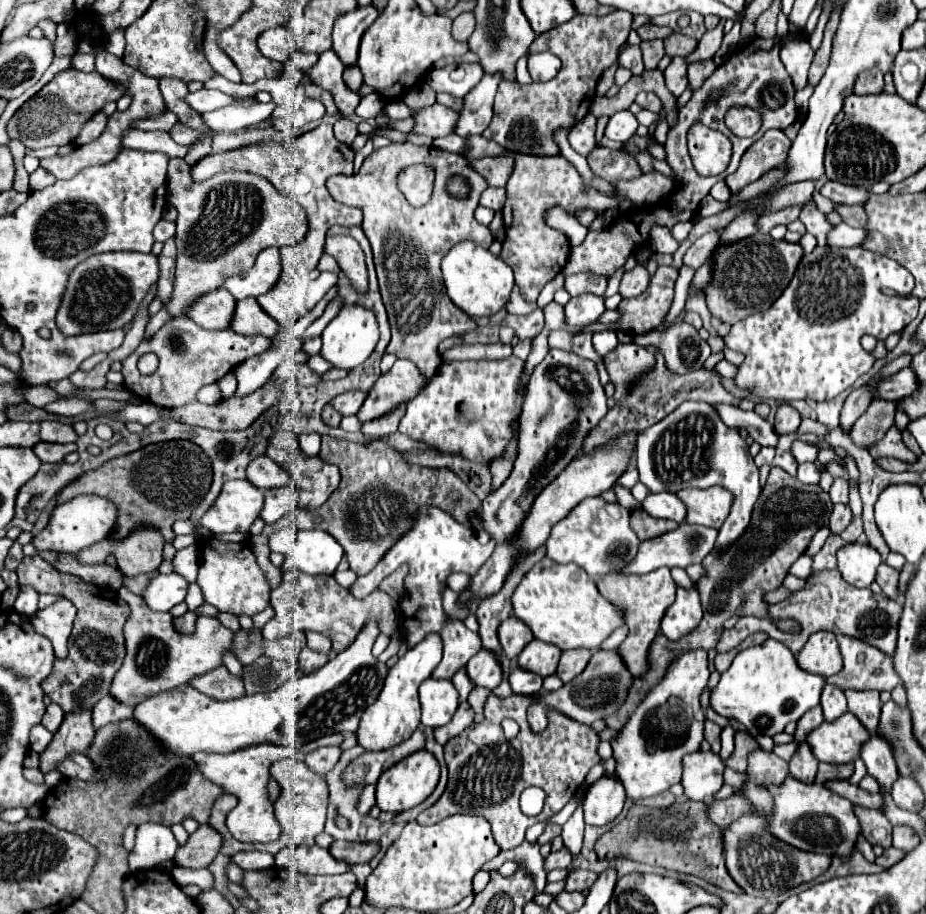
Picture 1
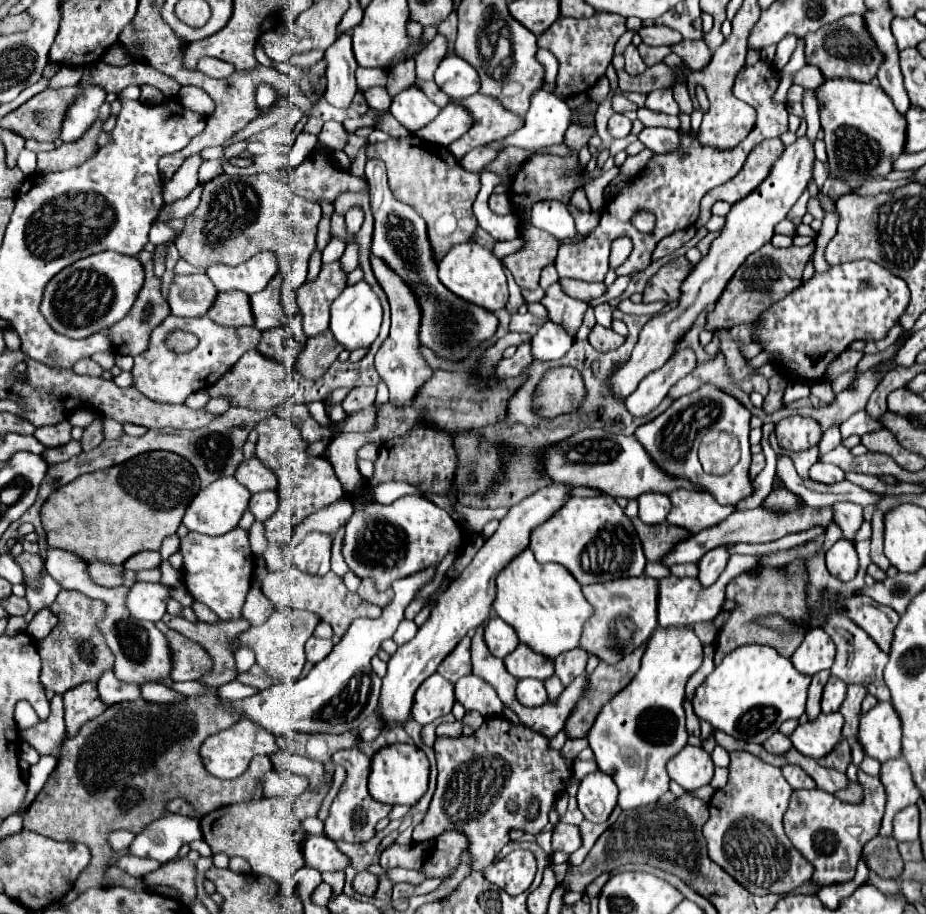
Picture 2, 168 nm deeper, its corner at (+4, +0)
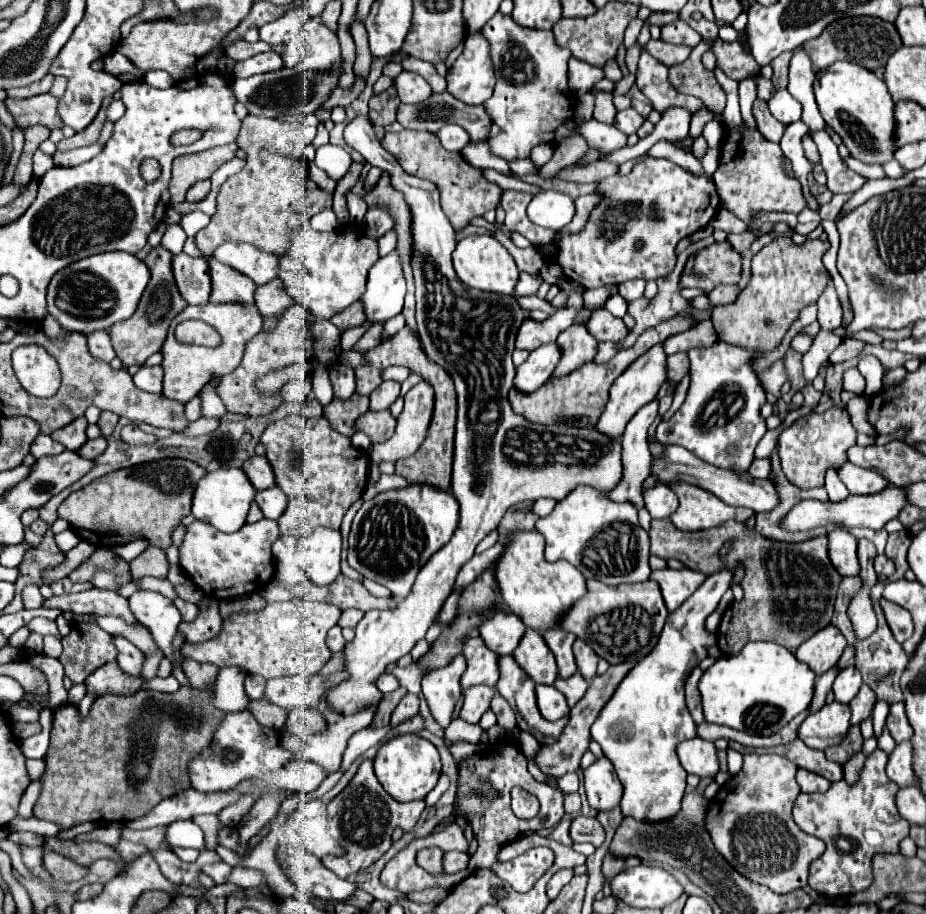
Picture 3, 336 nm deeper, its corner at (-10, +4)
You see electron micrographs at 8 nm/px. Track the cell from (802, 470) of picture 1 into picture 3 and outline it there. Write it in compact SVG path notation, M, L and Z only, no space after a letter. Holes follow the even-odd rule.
M846 463L838 471L838 475L840 475L840 481L848 487L852 495L872 495L888 487L888 481L880 473L864 471L862 467L856 467L852 463Z

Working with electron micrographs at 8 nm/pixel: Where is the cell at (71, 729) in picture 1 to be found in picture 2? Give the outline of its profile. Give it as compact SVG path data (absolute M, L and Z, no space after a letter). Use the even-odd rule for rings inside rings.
M82 683L82 687L74 687L64 693L64 721L66 721L66 737L74 737L84 723L96 719L104 713L106 705L98 699L98 691L94 683Z

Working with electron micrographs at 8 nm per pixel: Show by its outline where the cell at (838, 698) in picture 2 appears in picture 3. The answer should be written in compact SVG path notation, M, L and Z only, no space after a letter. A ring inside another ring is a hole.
M846 667L840 671L840 675L836 677L834 681L834 695L836 695L836 701L840 703L850 703L850 699L858 693L862 685L862 677L860 677L860 671L856 667Z

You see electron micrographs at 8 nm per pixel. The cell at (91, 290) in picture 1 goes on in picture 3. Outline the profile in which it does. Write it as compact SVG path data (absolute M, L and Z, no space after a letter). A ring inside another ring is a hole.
M112 251L80 259L50 279L48 313L68 331L88 335L96 329L110 329L114 323L132 317L148 279L148 267L130 253Z

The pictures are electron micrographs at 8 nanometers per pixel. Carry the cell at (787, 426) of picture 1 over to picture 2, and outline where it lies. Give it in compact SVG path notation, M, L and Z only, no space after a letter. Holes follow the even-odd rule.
M790 415L776 423L776 439L786 451L804 451L820 441L820 427L812 417Z

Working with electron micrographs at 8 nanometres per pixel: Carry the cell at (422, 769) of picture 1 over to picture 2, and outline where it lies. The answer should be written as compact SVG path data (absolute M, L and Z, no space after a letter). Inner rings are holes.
M396 743L396 745L384 747L374 755L370 777L368 777L368 791L380 803L412 807L414 803L420 801L420 797L428 789L428 773L430 773L428 757L420 747Z

